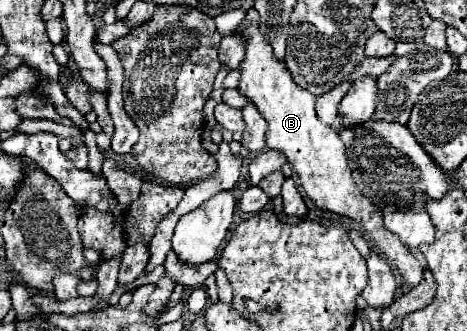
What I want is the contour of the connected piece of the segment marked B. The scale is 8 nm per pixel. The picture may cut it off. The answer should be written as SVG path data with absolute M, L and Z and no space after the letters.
M241 21L239 27L237 27L237 33L247 43L245 45L245 57L239 65L241 77L239 77L237 91L241 95L245 95L251 103L255 103L255 107L259 109L263 119L269 123L267 147L285 153L289 165L293 167L293 171L299 177L301 187L305 189L309 199L319 209L339 213L339 215L345 215L345 217L357 221L361 225L361 231L365 235L369 233L369 239L379 249L379 253L383 253L383 257L399 271L401 279L409 287L419 285L421 279L423 279L423 267L411 255L411 251L405 245L401 245L399 237L395 237L395 233L391 233L383 225L381 209L377 209L357 189L357 185L351 177L351 169L347 165L347 153L345 153L343 141L339 139L339 133L331 125L321 123L319 117L315 115L315 99L317 97L311 95L309 91L301 89L293 81L293 77L285 69L285 65L273 55L273 49L265 41L265 37L261 35L257 23Z

